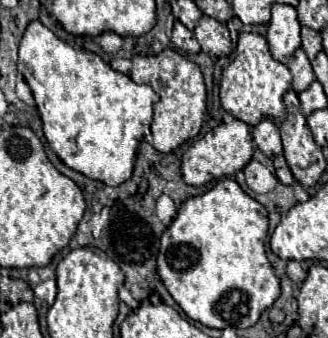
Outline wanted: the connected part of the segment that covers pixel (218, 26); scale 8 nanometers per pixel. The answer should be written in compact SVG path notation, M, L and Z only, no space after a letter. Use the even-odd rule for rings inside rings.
M201 17L201 21L195 27L195 37L201 45L201 51L211 57L225 57L233 51L229 29L213 17Z

